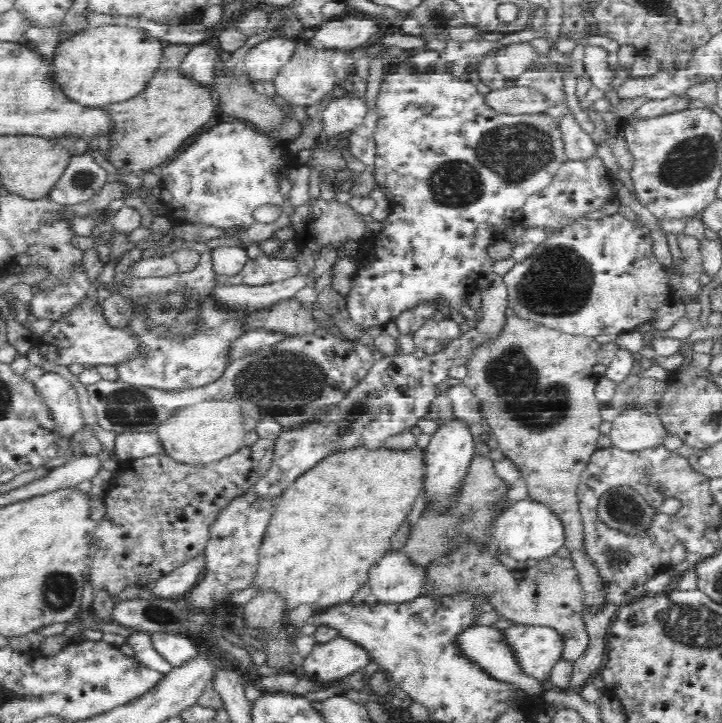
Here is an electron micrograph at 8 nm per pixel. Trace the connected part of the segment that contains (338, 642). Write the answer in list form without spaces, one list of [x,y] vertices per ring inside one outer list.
[[[338,637],[326,643],[318,643],[314,650],[302,658],[301,674],[314,682],[344,679],[346,676],[366,672],[372,664],[371,654],[348,637]]]

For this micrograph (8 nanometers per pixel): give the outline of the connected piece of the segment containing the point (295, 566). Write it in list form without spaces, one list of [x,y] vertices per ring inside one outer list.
[[[356,448],[356,450],[348,450],[344,454],[328,456],[323,463],[314,468],[312,472],[308,472],[306,476],[302,476],[292,488],[288,488],[283,492],[275,503],[276,509],[270,517],[268,528],[262,537],[260,546],[257,550],[257,565],[254,576],[251,580],[251,586],[264,595],[266,592],[272,592],[284,603],[285,612],[292,612],[298,606],[308,606],[313,610],[315,615],[338,607],[340,604],[348,603],[352,596],[356,596],[360,592],[360,588],[366,584],[368,580],[368,569],[382,556],[382,553],[390,546],[390,539],[394,536],[398,527],[404,522],[404,519],[410,514],[415,499],[420,490],[422,490],[422,476],[425,473],[425,464],[422,462],[422,450],[412,450],[412,452],[390,452],[383,448],[379,451],[366,451],[364,448]]]

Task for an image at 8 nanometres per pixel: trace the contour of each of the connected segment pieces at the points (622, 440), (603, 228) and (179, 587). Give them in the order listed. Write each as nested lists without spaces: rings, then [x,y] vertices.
[[[641,411],[622,412],[610,426],[608,436],[612,440],[612,447],[626,452],[660,446],[668,434],[657,414],[644,414]]]
[[[617,213],[600,220],[578,220],[562,232],[548,235],[532,256],[505,274],[503,281],[507,286],[508,308],[516,315],[569,335],[592,338],[616,337],[632,331],[638,324],[651,321],[664,304],[673,300],[663,266],[652,253],[650,230],[626,222]]]
[[[202,551],[198,556],[188,559],[184,564],[174,569],[174,572],[160,578],[158,582],[148,585],[152,595],[170,599],[188,592],[193,585],[197,585],[206,572],[206,553]]]

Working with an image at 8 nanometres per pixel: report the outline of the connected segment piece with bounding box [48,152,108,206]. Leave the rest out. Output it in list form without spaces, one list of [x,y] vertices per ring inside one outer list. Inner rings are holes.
[[[90,152],[84,156],[71,156],[67,172],[52,188],[50,199],[66,206],[88,202],[106,184],[108,173],[95,163]]]

